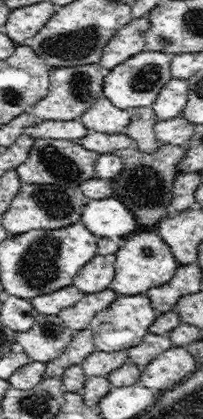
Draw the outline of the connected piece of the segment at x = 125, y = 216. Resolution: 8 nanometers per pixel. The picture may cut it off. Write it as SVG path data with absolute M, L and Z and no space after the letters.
M115 196L90 199L80 220L96 237L122 242L140 227L135 215Z

